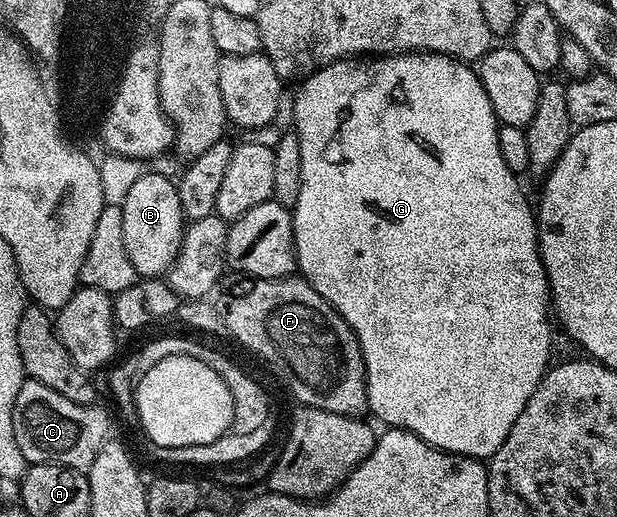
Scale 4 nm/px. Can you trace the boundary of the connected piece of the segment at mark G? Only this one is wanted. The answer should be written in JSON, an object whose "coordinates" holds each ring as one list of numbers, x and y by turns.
{"coordinates":[[412,52,409,54,385,54,382,56,352,56,337,58,329,65,314,70,310,76,298,83,299,91,295,94,295,126,293,133,301,144,301,192,297,204,293,208,293,236,295,237,295,256,298,273,312,288,317,291,326,302,334,308,349,324,349,328,357,336,361,356,365,360,365,376,367,377,367,410,375,413,387,428,408,430,421,440,425,440,433,448,444,450,450,454,460,454,466,458,489,460,505,444,505,436,509,436,509,428,521,416,521,408,529,404,529,396,537,388,549,369,551,358,551,322,553,326,553,303,551,288,547,284,547,273,543,267,543,260,539,257,539,228,537,214,527,203,527,194,519,187,520,179,505,164,501,156,501,148,497,145,497,132,501,125,493,112,493,104,489,104,489,96,485,96,485,88,481,84,478,73,468,63,460,62,458,58,450,58,444,54,429,54,426,52]]}

